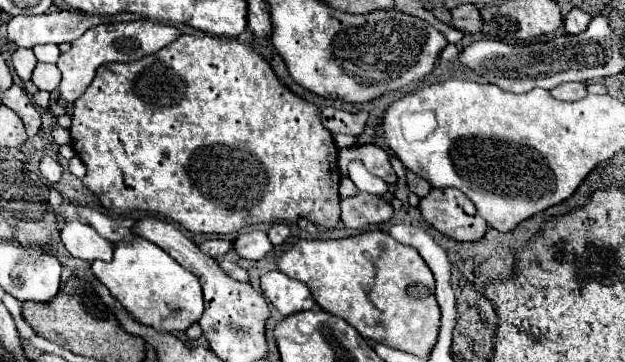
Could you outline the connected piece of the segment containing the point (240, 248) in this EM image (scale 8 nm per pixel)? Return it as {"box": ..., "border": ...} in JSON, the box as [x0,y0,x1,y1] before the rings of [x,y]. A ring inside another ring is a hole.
{"box":[233,229,273,261],"border":[[[253,229],[249,233],[239,235],[235,239],[235,245],[233,247],[239,253],[239,257],[251,259],[251,261],[259,261],[259,259],[263,259],[273,249],[273,243],[269,241],[269,237],[267,237],[265,231]]]}

